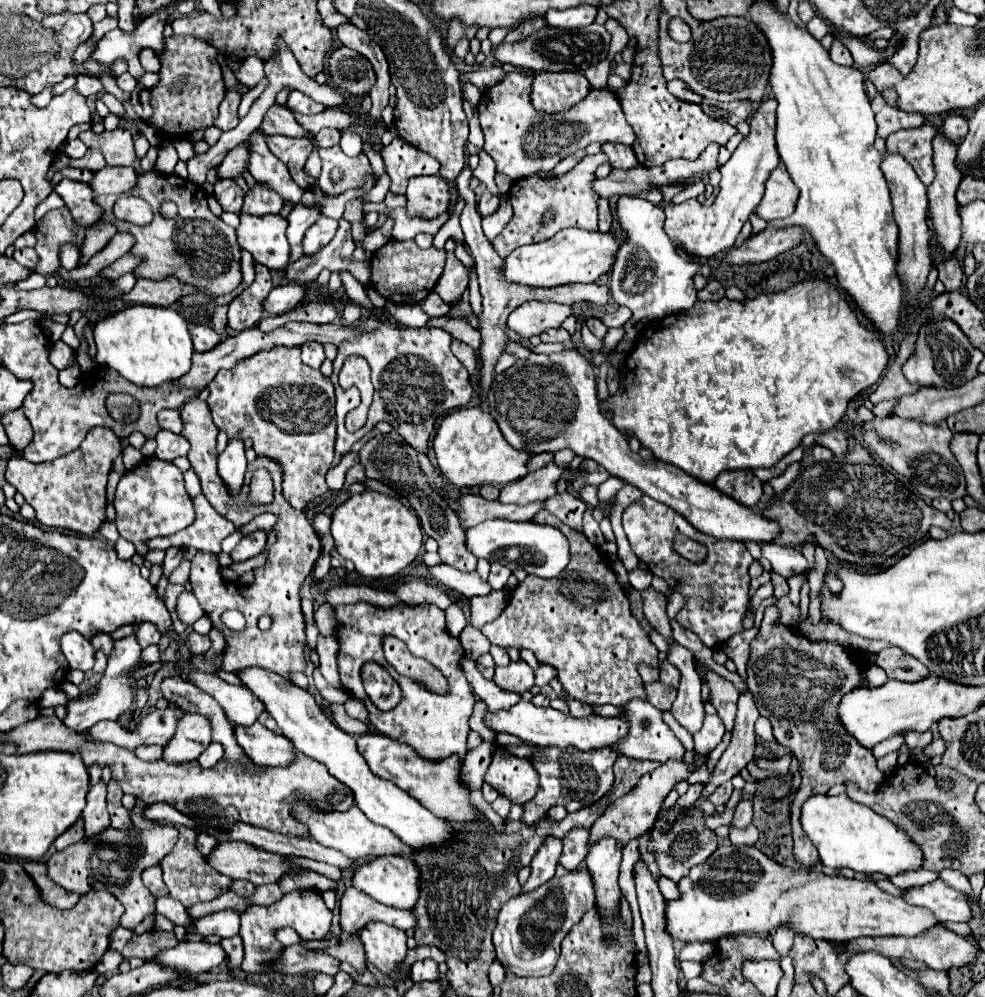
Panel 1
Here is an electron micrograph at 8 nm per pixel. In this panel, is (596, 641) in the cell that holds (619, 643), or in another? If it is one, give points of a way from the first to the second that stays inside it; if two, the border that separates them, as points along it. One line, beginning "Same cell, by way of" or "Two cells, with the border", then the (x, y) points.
Same cell, by way of (609, 642)

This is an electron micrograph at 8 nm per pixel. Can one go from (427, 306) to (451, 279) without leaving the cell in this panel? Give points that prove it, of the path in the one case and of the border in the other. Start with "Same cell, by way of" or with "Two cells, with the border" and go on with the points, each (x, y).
Two cells, with the border (434, 291), (436, 291), (440, 295), (440, 298), (444, 299), (444, 302), (447, 302), (449, 305), (451, 305)

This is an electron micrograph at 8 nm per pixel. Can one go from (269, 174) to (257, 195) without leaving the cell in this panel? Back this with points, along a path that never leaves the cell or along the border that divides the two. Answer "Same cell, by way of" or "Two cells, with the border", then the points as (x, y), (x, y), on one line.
Two cells, with the border (258, 182), (263, 182), (264, 184), (269, 185), (270, 188), (275, 189), (275, 191), (279, 192), (283, 196), (283, 199), (286, 201)

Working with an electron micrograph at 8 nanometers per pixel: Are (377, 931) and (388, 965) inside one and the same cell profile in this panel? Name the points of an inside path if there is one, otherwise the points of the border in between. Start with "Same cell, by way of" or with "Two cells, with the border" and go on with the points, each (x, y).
Same cell, by way of (381, 948)

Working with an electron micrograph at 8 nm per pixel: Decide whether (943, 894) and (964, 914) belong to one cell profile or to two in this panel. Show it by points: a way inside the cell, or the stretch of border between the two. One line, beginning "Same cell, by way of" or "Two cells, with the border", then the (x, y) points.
Same cell, by way of (950, 906)

